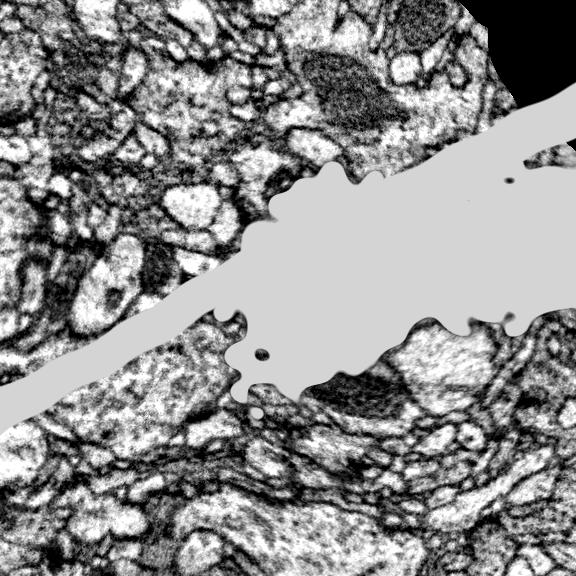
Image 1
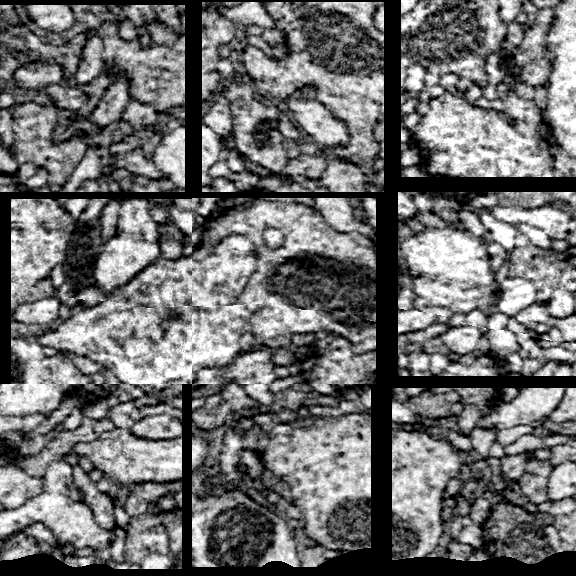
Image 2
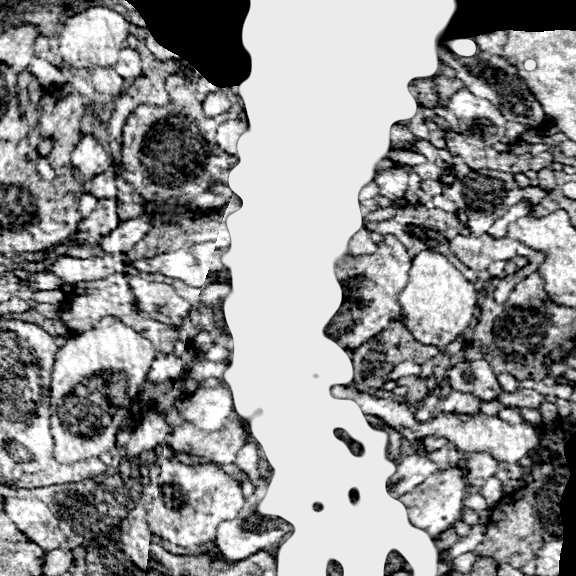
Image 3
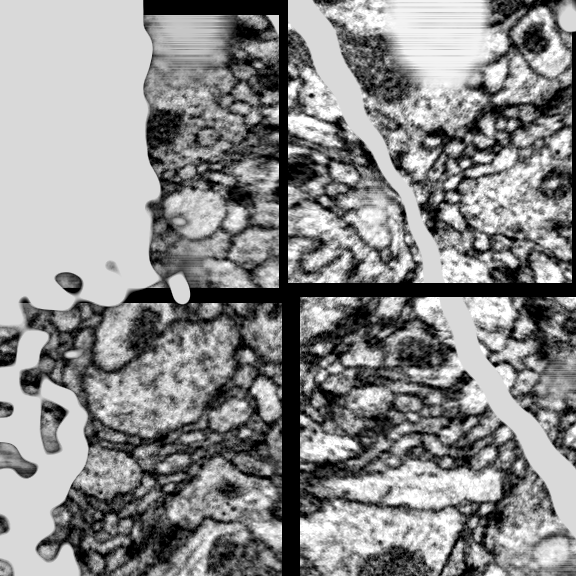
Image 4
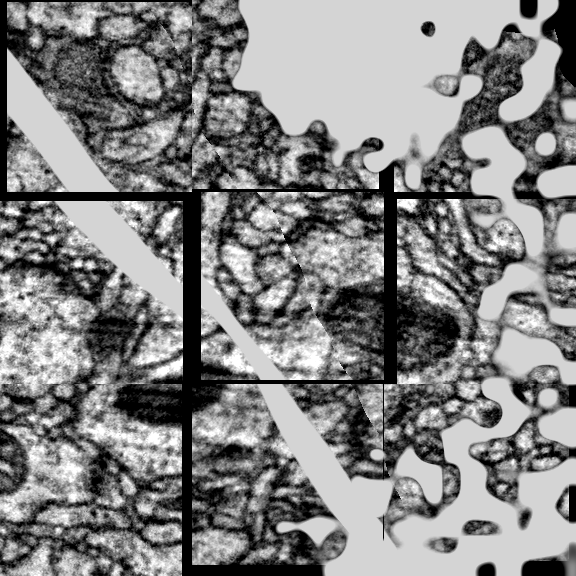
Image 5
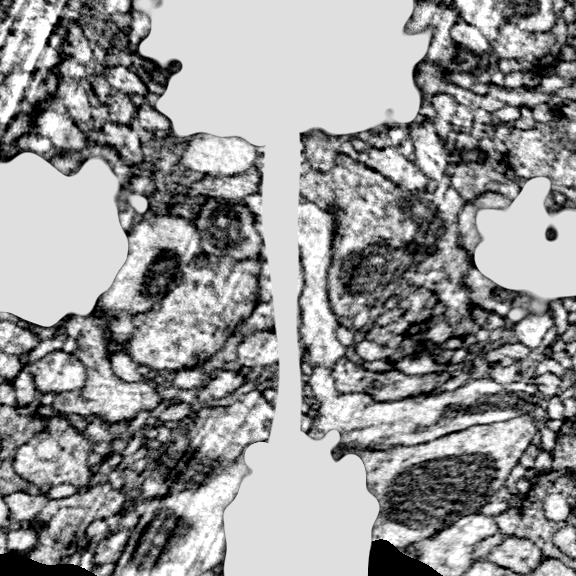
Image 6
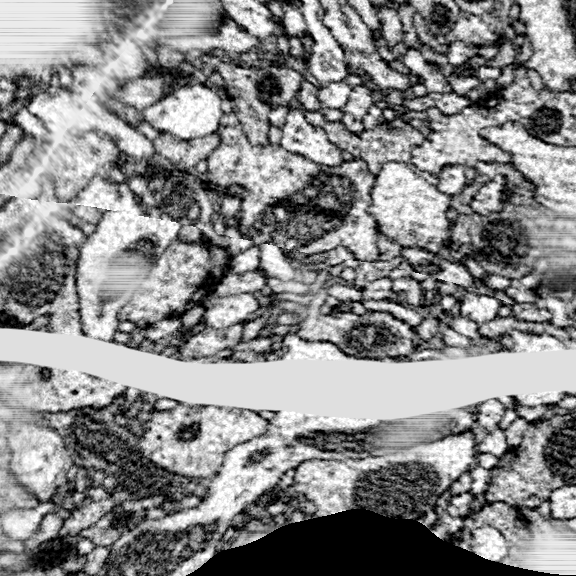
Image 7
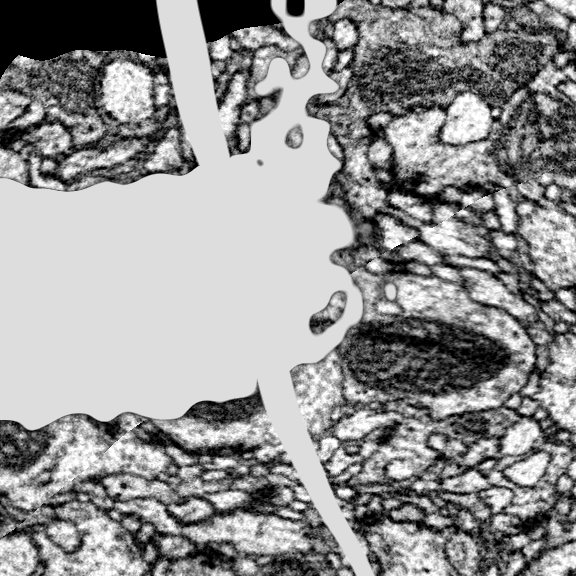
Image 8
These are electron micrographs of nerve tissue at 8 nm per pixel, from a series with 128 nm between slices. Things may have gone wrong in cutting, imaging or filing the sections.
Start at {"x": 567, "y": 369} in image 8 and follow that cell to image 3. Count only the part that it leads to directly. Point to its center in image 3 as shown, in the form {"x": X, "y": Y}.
{"x": 436, "y": 304}

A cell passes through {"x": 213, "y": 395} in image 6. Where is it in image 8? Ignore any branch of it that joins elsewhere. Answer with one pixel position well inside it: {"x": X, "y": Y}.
{"x": 195, "y": 511}

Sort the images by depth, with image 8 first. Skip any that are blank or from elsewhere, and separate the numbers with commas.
8, 5, 2, 1, 4, 6, 7, 3

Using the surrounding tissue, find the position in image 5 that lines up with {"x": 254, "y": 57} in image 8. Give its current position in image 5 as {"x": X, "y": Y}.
{"x": 204, "y": 19}

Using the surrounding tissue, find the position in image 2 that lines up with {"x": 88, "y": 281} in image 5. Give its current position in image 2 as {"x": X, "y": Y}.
{"x": 45, "y": 183}

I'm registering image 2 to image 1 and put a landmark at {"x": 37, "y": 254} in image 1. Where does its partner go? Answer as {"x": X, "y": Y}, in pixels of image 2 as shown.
{"x": 44, "y": 241}

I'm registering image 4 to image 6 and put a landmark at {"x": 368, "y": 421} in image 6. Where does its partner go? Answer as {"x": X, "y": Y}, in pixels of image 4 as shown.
{"x": 340, "y": 481}

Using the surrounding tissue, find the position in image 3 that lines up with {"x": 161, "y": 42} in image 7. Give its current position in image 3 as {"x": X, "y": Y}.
{"x": 179, "y": 204}

